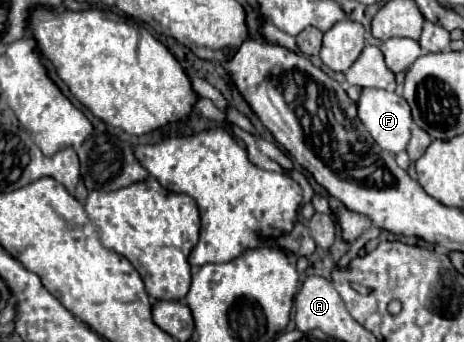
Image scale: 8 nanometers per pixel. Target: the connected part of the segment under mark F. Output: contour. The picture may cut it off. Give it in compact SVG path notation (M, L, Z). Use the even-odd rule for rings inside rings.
M362 89L360 99L358 99L358 117L364 123L364 127L368 129L368 133L372 135L372 139L390 153L402 153L408 147L408 139L412 137L410 127L412 127L412 113L410 107L406 103L404 97L390 93L390 91L382 91L382 89Z

